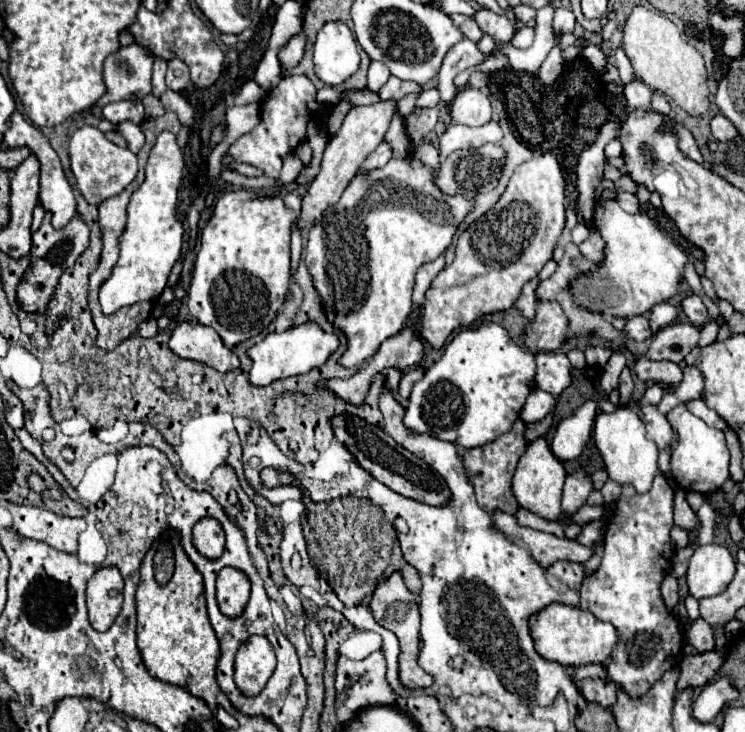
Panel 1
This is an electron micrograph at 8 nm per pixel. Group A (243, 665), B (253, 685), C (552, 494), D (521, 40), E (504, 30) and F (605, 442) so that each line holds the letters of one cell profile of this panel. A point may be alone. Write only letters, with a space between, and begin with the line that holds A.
A B
C
D
E
F

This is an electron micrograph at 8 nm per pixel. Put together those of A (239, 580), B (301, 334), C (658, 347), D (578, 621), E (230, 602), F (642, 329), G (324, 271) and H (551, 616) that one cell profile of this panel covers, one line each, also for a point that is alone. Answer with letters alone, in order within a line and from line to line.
A E
B
C
D H
F
G

